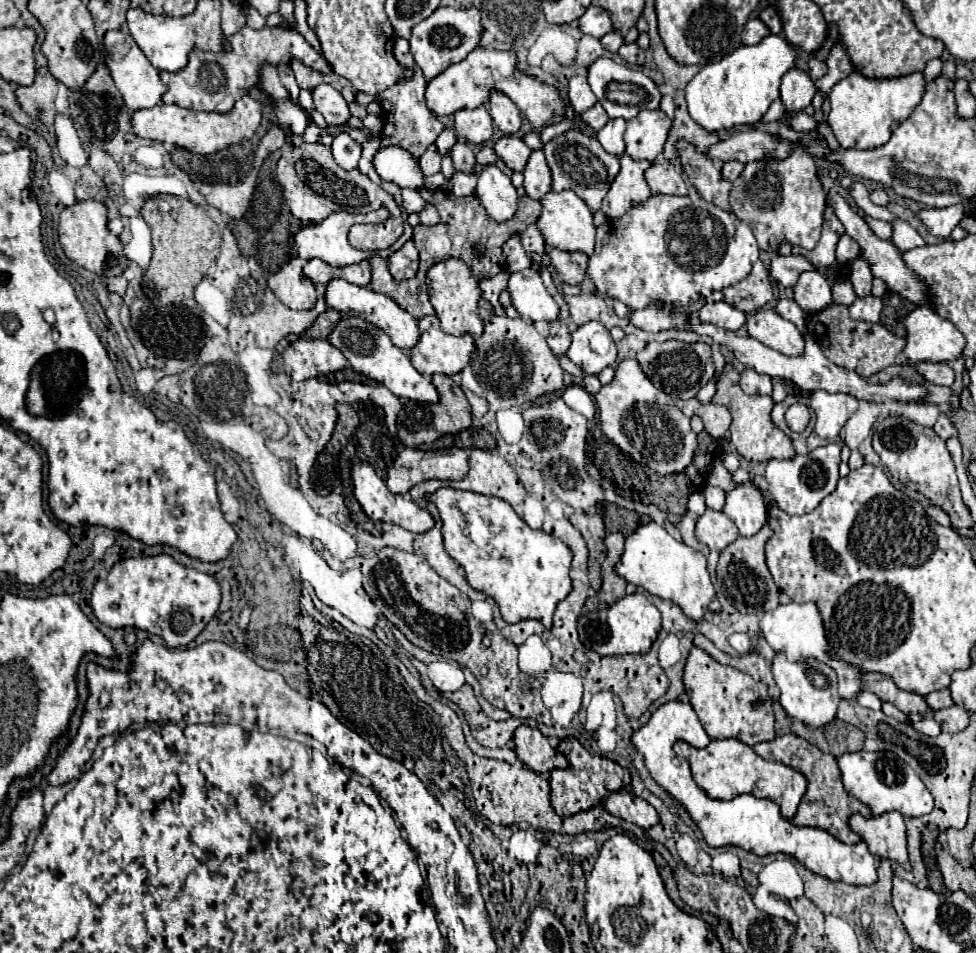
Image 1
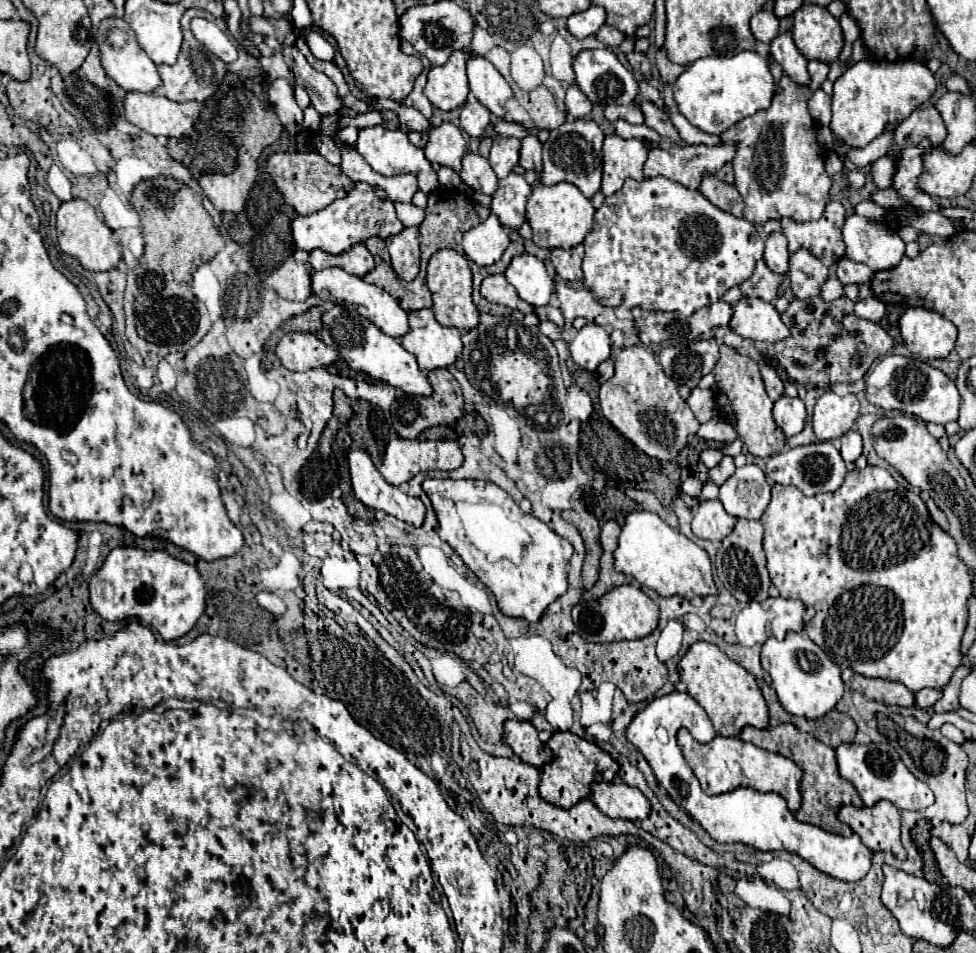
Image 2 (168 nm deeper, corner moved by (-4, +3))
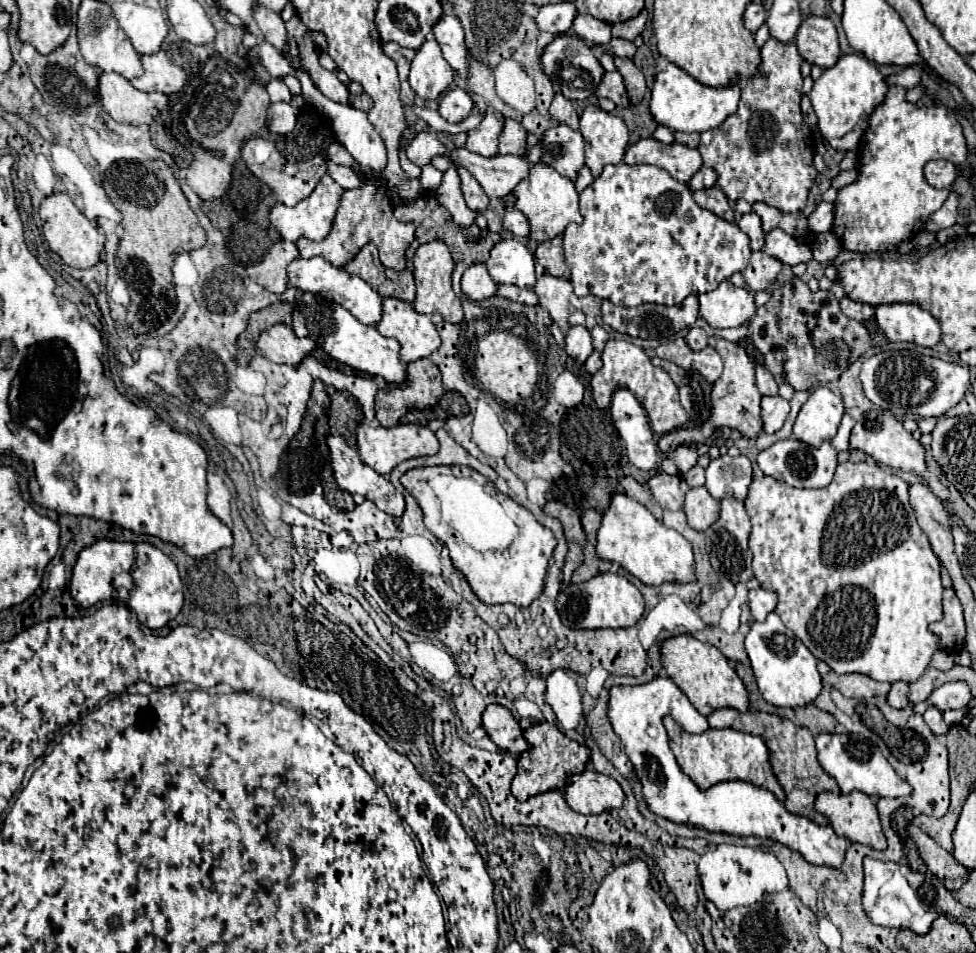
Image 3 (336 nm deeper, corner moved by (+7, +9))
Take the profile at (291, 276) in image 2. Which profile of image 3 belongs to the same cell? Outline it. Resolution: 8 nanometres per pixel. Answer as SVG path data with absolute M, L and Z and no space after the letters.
M277 241L261 263L247 267L247 277L271 293L283 293L287 289L287 265L297 257L295 243Z

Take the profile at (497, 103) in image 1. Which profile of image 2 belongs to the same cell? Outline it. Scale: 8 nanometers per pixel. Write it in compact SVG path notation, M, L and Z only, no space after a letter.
M472 55L466 73L468 73L472 95L482 105L486 105L496 117L504 119L506 103L514 97L506 79L494 69L494 65L488 59L480 55Z

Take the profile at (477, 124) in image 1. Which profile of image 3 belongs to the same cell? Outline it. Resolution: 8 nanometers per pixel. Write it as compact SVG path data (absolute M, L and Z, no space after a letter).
M451 89L447 91L439 101L439 115L447 123L461 123L465 117L469 117L473 111L473 101L467 91L463 89Z

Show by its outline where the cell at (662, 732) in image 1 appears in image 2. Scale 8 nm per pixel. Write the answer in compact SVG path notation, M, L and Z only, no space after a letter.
M672 691L648 703L646 709L642 709L628 725L626 737L646 757L658 783L668 791L668 795L682 809L686 809L690 817L696 819L714 841L744 843L760 851L786 849L806 859L818 871L840 881L860 881L862 877L866 877L872 867L872 851L860 841L856 833L852 833L850 837L842 837L836 833L828 833L816 825L796 821L786 807L786 801L778 793L758 793L748 787L738 787L732 793L722 793L716 797L706 795L676 743L676 733L680 727L690 729L690 735L698 743L710 743L716 737L706 711L688 693L680 691Z

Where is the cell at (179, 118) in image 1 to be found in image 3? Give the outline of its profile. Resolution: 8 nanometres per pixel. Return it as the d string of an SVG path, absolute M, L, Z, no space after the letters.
M119 73L99 75L99 95L105 111L115 121L129 125L151 123L153 117L167 105L167 97L163 93L137 91Z

